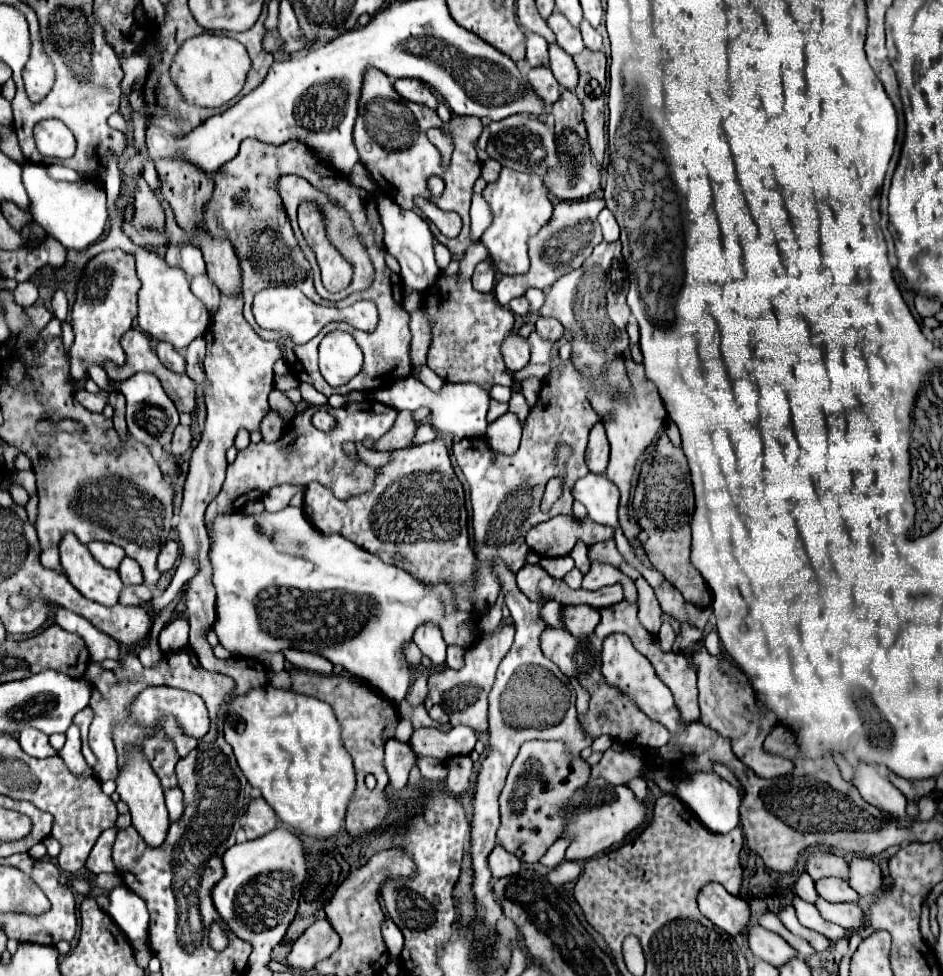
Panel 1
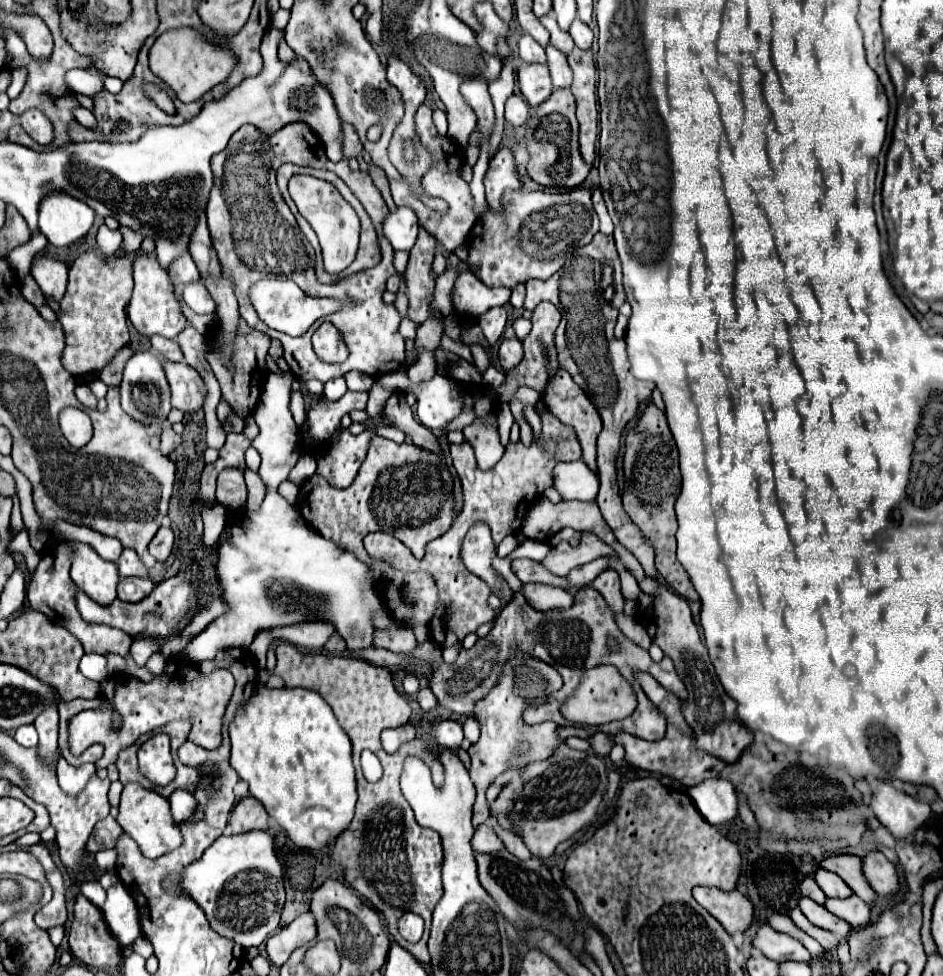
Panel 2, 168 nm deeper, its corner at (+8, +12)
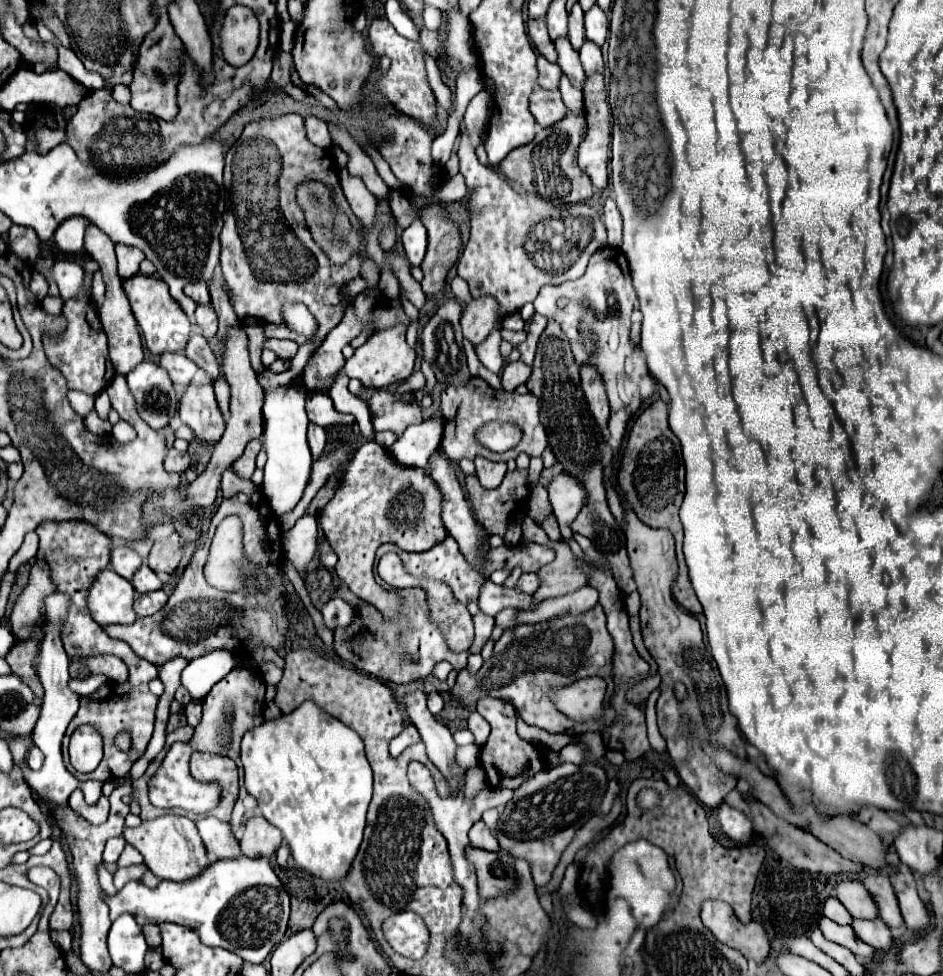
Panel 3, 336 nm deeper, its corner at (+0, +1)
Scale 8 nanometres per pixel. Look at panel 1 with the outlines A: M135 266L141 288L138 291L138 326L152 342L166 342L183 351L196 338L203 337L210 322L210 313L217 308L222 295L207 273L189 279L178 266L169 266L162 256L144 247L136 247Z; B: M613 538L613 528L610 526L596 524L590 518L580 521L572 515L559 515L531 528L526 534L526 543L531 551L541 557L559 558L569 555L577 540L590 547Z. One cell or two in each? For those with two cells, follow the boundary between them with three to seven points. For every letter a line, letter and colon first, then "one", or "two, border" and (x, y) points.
A: two, border (191, 279), (190, 290), (210, 312)
B: one

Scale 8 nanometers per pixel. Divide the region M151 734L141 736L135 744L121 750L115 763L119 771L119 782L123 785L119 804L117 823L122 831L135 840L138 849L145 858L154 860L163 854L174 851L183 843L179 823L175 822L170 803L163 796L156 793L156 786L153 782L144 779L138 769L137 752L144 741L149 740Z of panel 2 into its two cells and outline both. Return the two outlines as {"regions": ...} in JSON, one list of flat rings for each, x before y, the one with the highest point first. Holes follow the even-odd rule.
{"regions":[[[147,733,141,736,135,744,132,744,131,746,128,746,128,748,125,748,125,750,120,751,115,764,118,767,117,769,120,774,119,782,122,783,122,785,136,783,149,791,156,790,156,786,154,786,153,782,145,780,144,776,140,774,138,769,138,749,141,744,143,744,144,741,149,740,149,738,151,738,151,734]],[[136,783,123,785,117,823,122,831,135,840,145,858,154,860,163,854,174,851,183,843,179,823,175,822,170,803,156,791,149,791]]]}

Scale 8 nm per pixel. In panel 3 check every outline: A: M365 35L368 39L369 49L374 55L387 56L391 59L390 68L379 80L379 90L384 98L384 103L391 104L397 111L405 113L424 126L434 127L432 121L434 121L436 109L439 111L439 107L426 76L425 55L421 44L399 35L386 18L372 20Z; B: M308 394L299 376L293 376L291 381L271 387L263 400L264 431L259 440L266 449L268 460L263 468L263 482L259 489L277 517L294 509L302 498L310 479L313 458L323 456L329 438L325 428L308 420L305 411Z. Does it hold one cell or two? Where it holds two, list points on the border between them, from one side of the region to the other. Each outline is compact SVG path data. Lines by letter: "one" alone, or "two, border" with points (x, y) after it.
A: one
B: two, border (309, 422), (306, 427), (306, 440), (313, 457)

